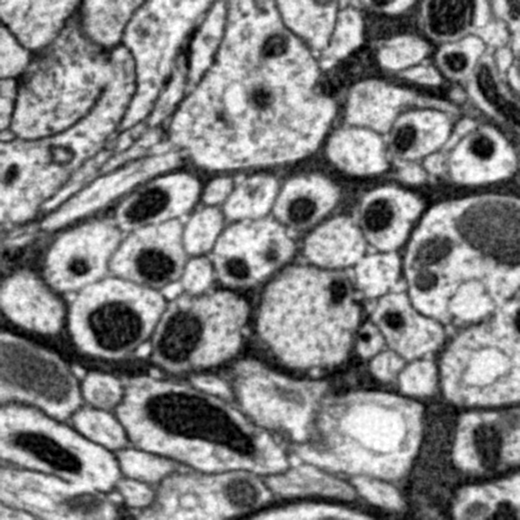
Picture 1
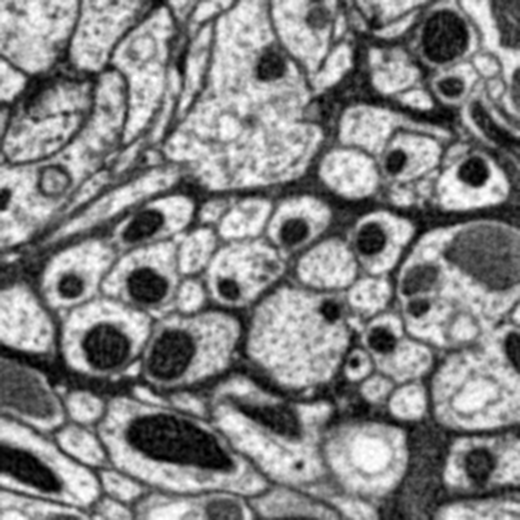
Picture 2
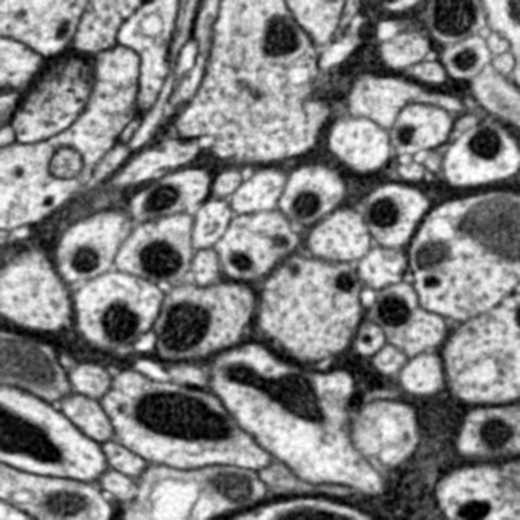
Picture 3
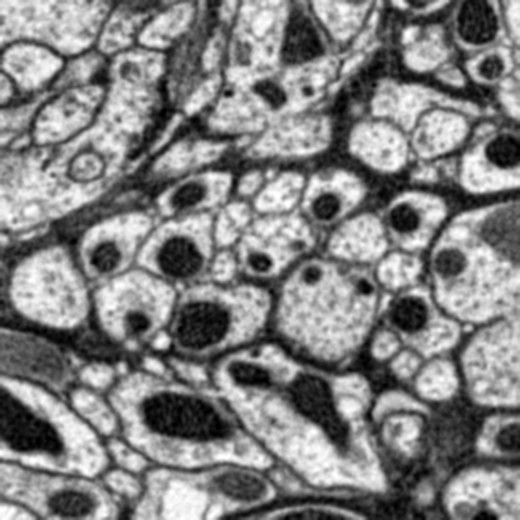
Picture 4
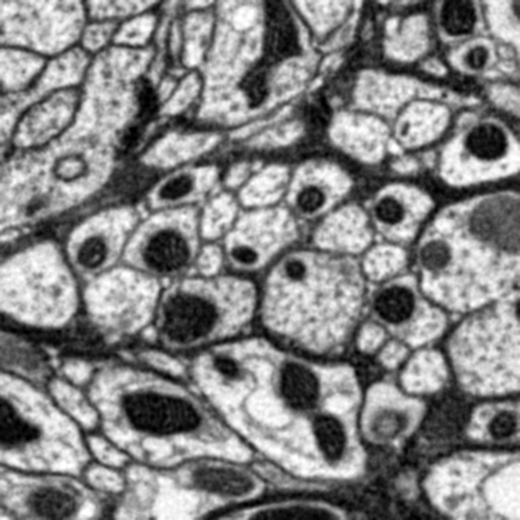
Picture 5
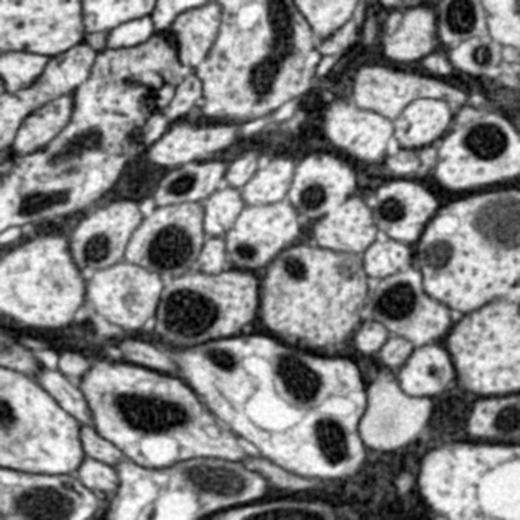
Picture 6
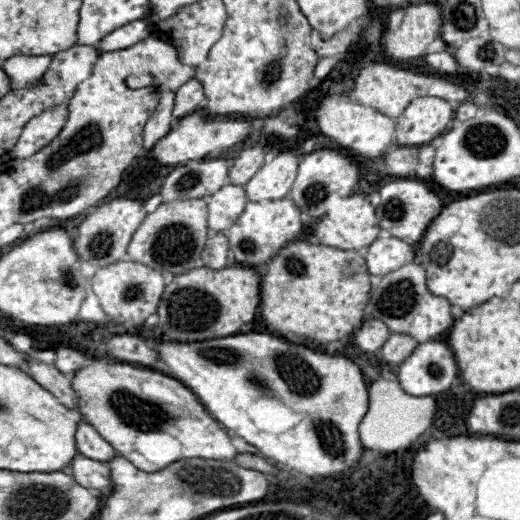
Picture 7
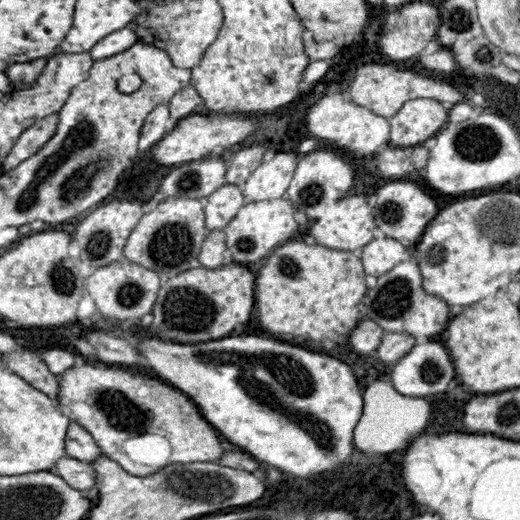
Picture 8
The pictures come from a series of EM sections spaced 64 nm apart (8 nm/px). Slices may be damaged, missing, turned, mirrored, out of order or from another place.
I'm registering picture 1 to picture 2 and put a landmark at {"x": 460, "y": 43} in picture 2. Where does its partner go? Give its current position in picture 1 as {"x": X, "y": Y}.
{"x": 468, "y": 17}

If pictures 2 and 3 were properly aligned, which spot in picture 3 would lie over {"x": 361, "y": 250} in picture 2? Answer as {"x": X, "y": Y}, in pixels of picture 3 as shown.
{"x": 371, "y": 225}

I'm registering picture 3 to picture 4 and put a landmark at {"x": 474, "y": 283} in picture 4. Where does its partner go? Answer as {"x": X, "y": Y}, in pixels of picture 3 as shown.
{"x": 458, "y": 275}

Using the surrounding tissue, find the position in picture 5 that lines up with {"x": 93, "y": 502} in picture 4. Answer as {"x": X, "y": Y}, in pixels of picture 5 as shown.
{"x": 81, "y": 501}

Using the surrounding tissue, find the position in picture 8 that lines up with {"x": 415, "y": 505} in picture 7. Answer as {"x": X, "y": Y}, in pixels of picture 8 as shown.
{"x": 409, "y": 508}

